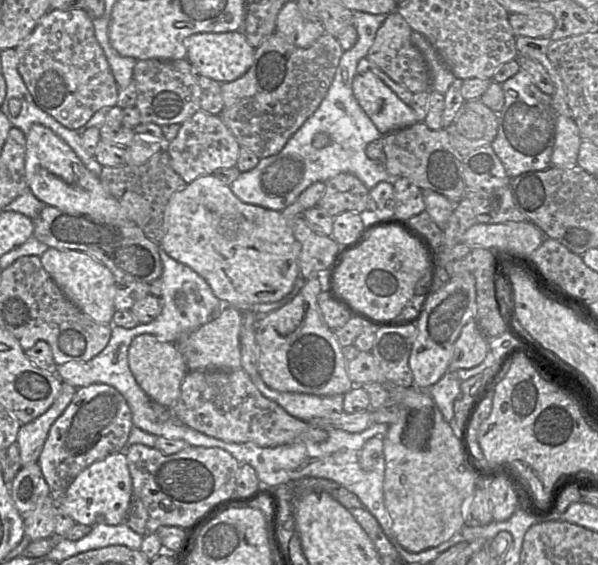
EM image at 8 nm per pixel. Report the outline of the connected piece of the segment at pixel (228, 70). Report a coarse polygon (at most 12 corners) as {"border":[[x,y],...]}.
{"border":[[240,31],[184,40],[198,75],[220,83],[244,75],[255,47]]}

